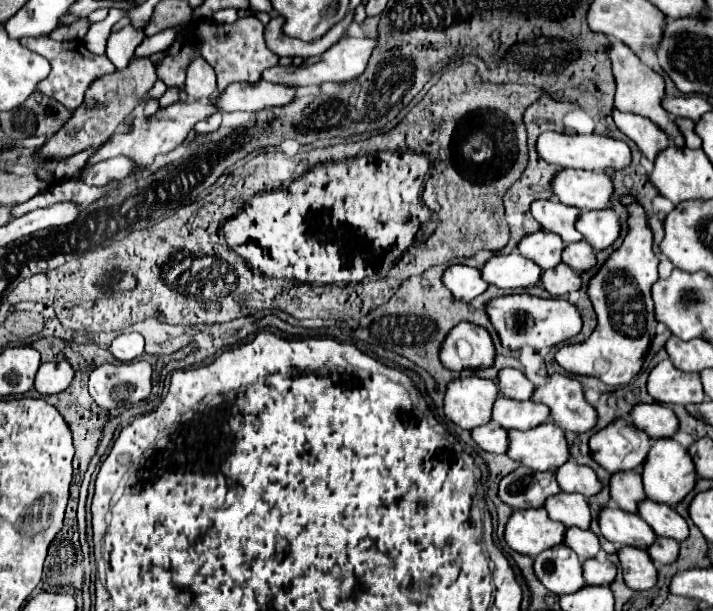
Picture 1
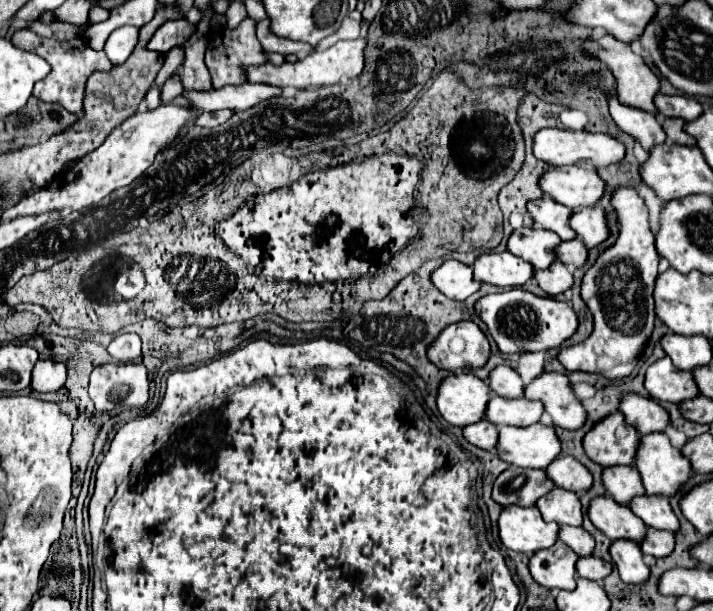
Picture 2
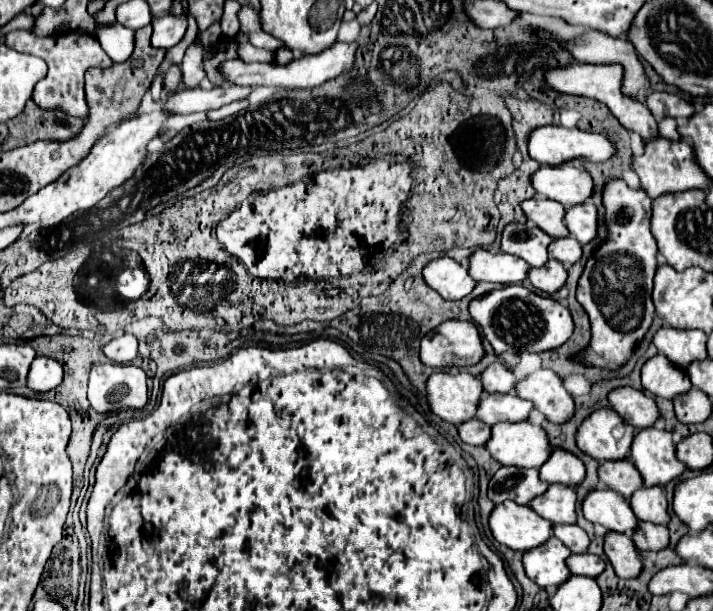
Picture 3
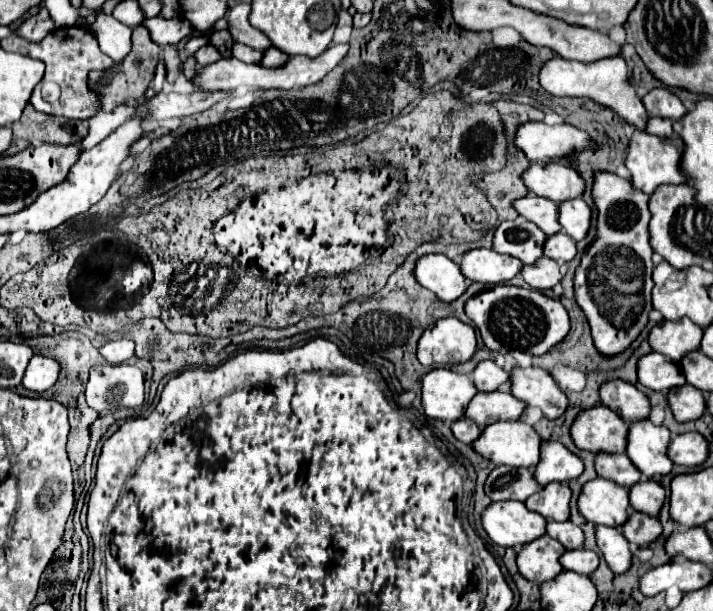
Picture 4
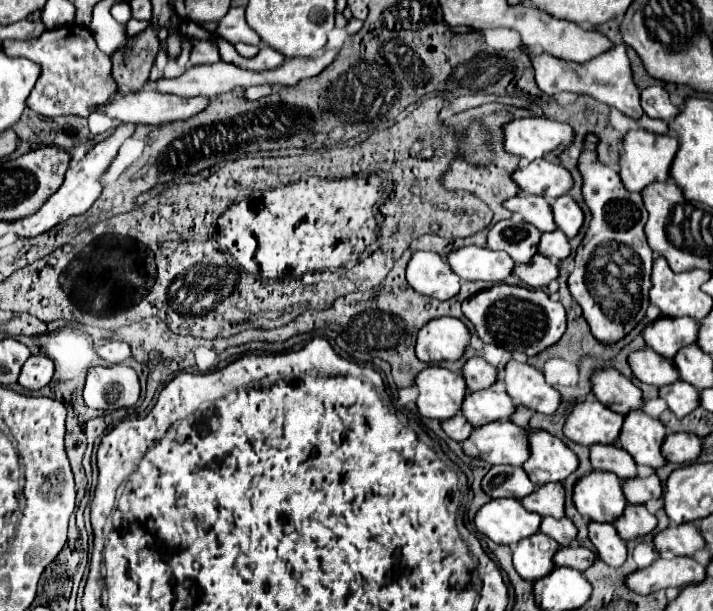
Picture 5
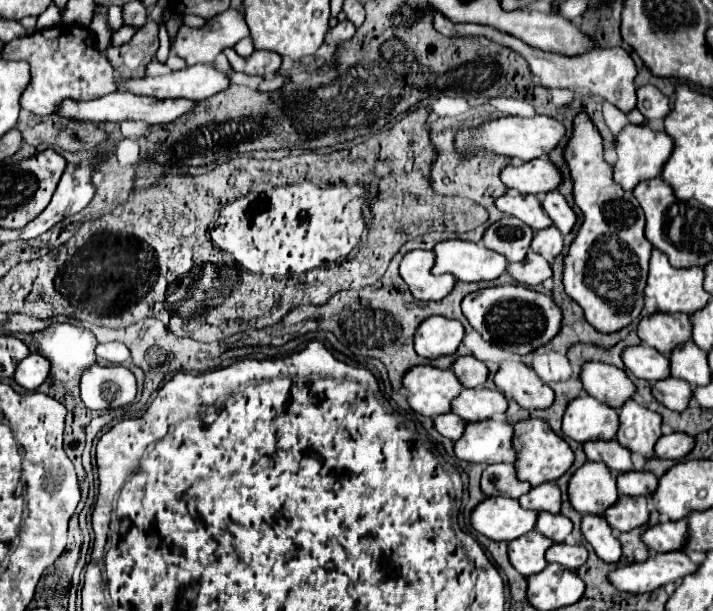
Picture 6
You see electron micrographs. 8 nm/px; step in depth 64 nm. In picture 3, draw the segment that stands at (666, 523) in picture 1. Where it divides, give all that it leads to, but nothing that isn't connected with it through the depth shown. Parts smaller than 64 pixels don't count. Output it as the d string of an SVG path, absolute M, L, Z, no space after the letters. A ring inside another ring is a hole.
M640 488L640 492L630 498L630 508L638 516L638 520L664 526L670 522L668 502L662 488Z

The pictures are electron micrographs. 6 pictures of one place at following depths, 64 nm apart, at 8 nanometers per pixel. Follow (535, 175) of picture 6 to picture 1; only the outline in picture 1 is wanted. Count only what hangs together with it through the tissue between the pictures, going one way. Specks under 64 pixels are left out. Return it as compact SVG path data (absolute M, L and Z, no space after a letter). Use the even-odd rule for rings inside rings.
M560 170L552 180L554 194L566 206L576 206L582 212L610 208L614 192L612 178L606 172Z

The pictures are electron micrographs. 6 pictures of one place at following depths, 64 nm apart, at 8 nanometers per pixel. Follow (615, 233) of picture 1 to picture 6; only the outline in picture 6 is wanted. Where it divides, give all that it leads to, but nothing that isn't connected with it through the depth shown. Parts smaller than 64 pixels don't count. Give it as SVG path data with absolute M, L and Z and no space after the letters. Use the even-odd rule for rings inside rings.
M548 192L546 198L542 200L542 204L544 204L544 210L548 212L548 216L552 218L554 226L562 234L570 234L576 224L576 212L566 202L566 198L560 192Z

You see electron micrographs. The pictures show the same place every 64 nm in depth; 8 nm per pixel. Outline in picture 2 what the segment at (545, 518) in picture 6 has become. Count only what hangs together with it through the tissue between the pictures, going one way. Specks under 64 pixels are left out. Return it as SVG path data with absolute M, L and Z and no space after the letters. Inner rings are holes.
M562 526L560 540L568 544L578 556L590 556L594 552L594 538L580 526Z

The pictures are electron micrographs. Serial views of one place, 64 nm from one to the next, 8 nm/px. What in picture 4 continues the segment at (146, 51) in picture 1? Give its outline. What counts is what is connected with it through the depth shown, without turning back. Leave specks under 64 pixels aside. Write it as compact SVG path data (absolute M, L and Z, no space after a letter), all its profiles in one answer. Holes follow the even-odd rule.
M156 16L156 18L148 18L144 22L144 26L150 30L152 34L152 40L156 40L156 44L162 44L162 46L176 46L184 36L200 36L202 32L190 28L188 20L184 20L184 16L178 16L178 18L162 18L162 16Z

